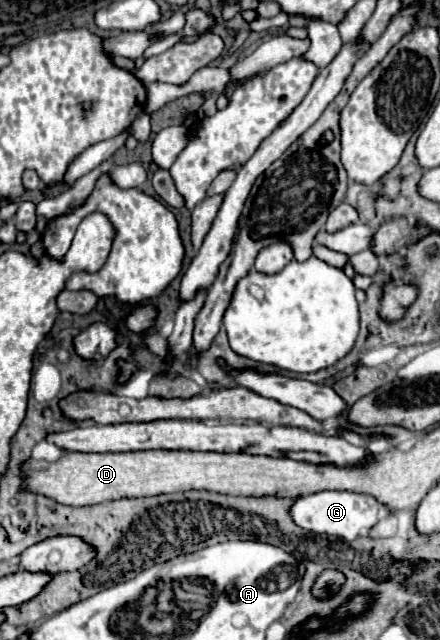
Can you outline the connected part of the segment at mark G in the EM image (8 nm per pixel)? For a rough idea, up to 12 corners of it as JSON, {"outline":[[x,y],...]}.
{"outline":[[317,492],[289,506],[315,534],[355,540],[379,520],[367,494]]}

